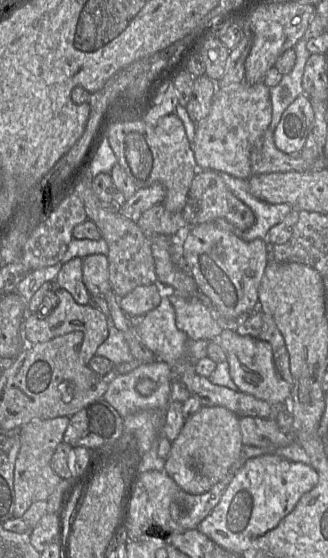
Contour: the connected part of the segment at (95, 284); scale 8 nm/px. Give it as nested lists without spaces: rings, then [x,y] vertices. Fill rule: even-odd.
[[[93,254],[83,258],[82,279],[90,296],[103,296],[111,291],[107,256]]]

